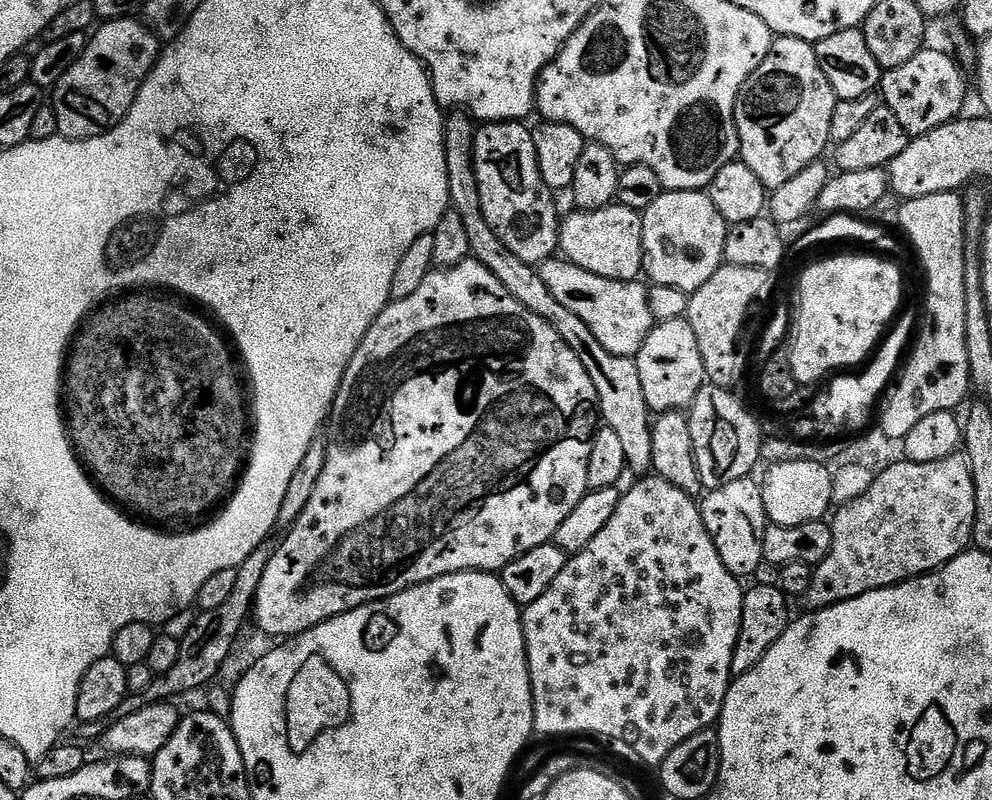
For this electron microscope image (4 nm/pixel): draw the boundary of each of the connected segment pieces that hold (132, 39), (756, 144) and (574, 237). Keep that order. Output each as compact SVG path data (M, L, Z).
M121 18L103 21L99 25L101 28L87 37L87 43L82 48L80 56L72 60L55 87L51 89L50 108L52 104L52 112L56 115L55 131L59 135L65 136L67 140L89 140L110 131L114 126L118 126L118 122L122 122L122 118L126 118L142 82L156 65L162 51L162 44L156 33L147 23L137 20Z
M776 36L762 66L758 66L758 70L742 82L742 90L738 90L732 120L736 123L736 133L740 139L739 159L758 176L765 189L775 190L786 185L793 175L815 165L815 160L824 151L829 151L830 126L837 101L834 86L822 72L813 45L802 38Z
M613 202L605 208L576 210L573 213L560 225L559 251L567 259L602 278L635 280L641 275L644 266L644 218L639 211Z

